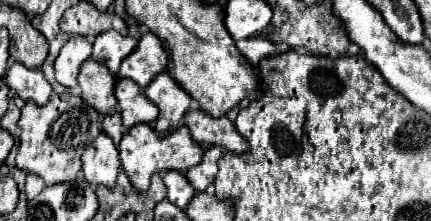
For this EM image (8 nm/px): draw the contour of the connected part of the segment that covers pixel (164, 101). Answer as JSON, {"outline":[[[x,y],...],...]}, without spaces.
{"outline":[[[164,72],[158,74],[146,88],[146,96],[160,108],[158,120],[154,124],[154,130],[160,136],[172,134],[172,130],[178,128],[182,116],[190,110],[190,96],[184,92],[180,84],[174,82],[174,78]]]}

